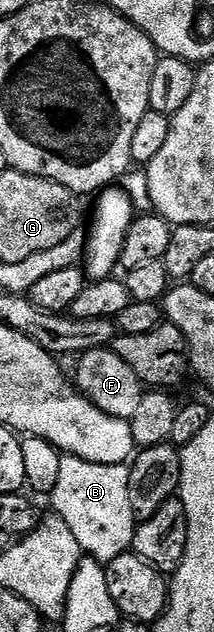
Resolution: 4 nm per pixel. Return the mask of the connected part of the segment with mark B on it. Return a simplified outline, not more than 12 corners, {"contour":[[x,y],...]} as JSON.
{"contour":[[62,457],[53,513],[100,563],[137,530],[127,465]]}

